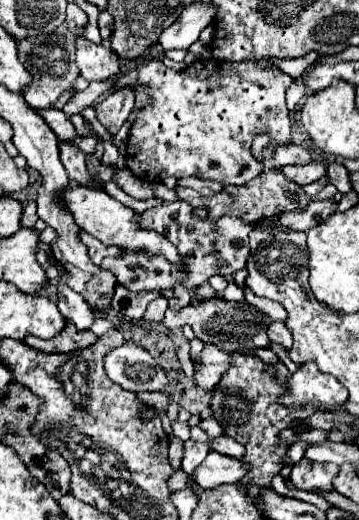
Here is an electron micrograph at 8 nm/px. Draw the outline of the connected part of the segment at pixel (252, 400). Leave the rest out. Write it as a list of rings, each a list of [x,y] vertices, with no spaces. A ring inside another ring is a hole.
[[[238,352],[234,354],[234,360],[232,360],[232,366],[224,372],[220,384],[214,388],[214,398],[212,398],[212,410],[214,410],[214,416],[226,426],[226,436],[232,436],[236,442],[244,444],[246,446],[246,454],[244,454],[244,462],[250,464],[252,468],[252,460],[260,460],[260,488],[262,486],[270,486],[272,478],[280,472],[280,466],[282,466],[282,456],[284,452],[288,450],[288,446],[284,442],[278,440],[278,432],[284,430],[284,428],[296,428],[296,422],[300,420],[308,420],[312,416],[312,412],[316,410],[314,406],[304,406],[302,410],[288,410],[284,408],[280,402],[278,402],[278,396],[284,392],[284,388],[276,382],[274,378],[274,370],[264,366],[260,358],[248,354],[248,352]]]

